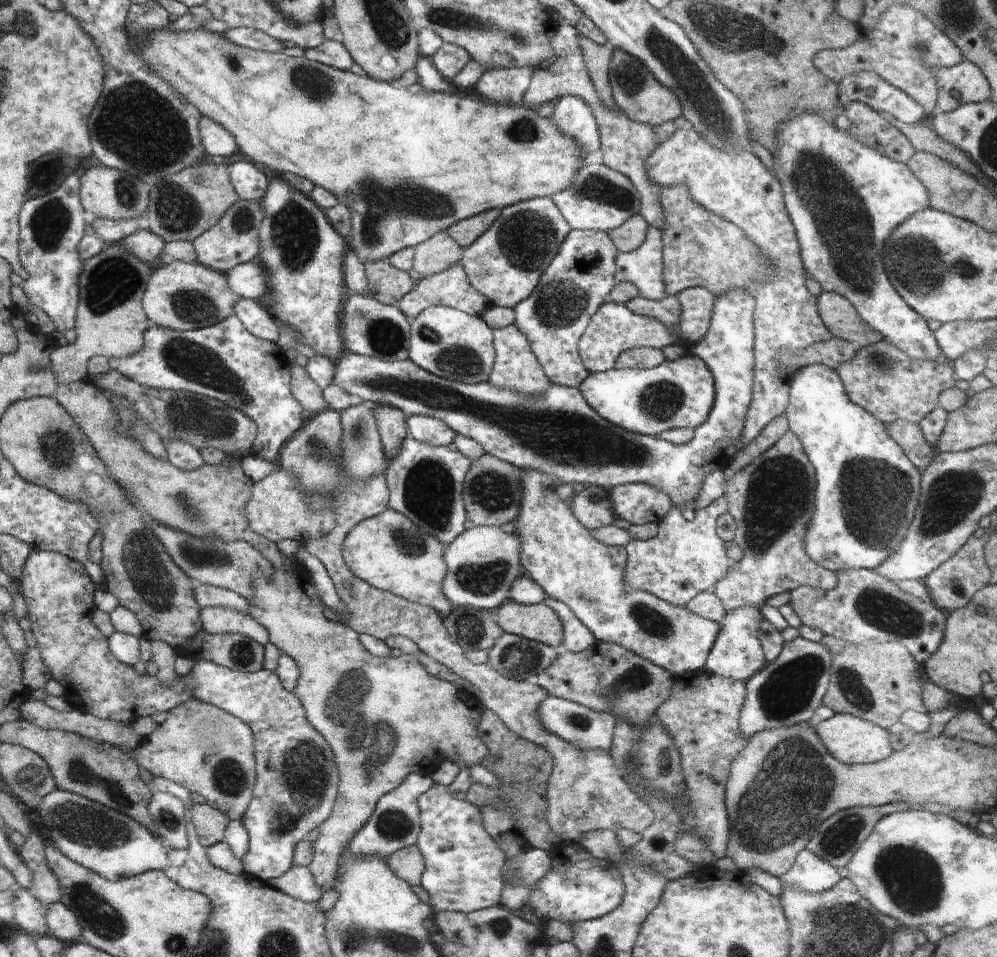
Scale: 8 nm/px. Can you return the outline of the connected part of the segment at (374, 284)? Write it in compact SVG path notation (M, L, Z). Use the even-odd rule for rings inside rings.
M385 259L365 262L367 294L382 304L396 305L399 300L416 288L417 279L408 271L397 269Z

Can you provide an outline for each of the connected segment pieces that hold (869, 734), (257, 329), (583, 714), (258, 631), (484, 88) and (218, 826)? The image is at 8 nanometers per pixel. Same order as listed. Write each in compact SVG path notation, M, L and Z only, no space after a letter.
M836 713L830 719L821 720L815 717L814 722L810 720L809 723L825 744L825 748L840 762L846 764L877 763L888 758L894 752L888 731L860 717Z
M241 298L235 304L235 314L250 334L268 342L277 342L280 324L267 313L260 303Z
M550 695L541 701L537 713L541 718L541 725L549 733L571 742L577 749L587 752L588 749L602 749L608 752L613 741L617 718L609 712L598 712L575 702L562 699L560 696Z
M215 606L201 608L203 630L212 633L240 633L253 638L262 646L268 644L267 630L252 615L230 607Z
M492 67L483 72L481 83L475 87L482 98L499 104L518 105L523 102L533 73L530 67Z
M193 802L190 806L190 814L199 842L204 848L218 844L226 836L230 819L215 807L208 803Z

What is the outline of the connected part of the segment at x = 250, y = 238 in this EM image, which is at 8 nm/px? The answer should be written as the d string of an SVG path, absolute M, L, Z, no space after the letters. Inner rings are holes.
M239 199L214 228L208 229L192 242L199 262L226 274L236 265L258 259L261 251L259 228L264 215L260 202Z

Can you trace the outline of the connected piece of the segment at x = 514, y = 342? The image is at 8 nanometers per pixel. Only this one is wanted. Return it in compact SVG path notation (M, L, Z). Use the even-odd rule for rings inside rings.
M514 324L492 331L495 346L495 361L489 374L489 382L497 387L516 391L525 397L540 397L551 385L551 380L542 370L527 338Z

